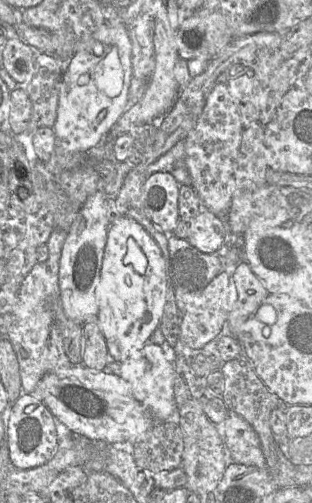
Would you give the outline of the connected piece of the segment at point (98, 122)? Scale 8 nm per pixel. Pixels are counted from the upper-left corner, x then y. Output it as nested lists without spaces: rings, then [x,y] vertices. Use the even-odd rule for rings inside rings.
[[[123,23],[117,27],[102,25],[93,38],[104,46],[101,55],[77,51],[69,63],[63,64],[57,117],[52,127],[57,143],[75,153],[86,153],[107,142],[110,129],[127,109],[132,77],[131,41],[127,29]]]

